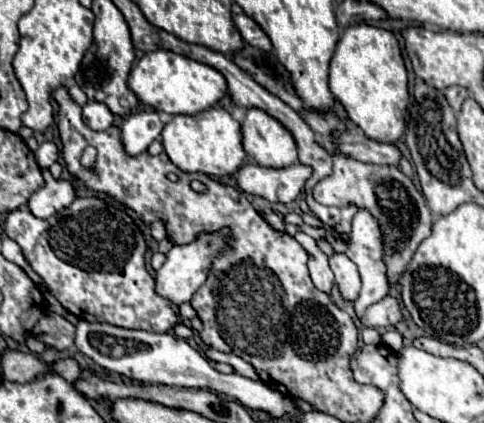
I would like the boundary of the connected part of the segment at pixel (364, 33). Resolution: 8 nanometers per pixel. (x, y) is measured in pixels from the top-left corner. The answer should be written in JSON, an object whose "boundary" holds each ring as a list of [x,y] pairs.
{"boundary":[[[353,25],[341,35],[329,67],[329,89],[345,107],[349,119],[375,141],[397,141],[405,131],[407,113],[407,69],[399,41],[387,29],[373,25]]]}

